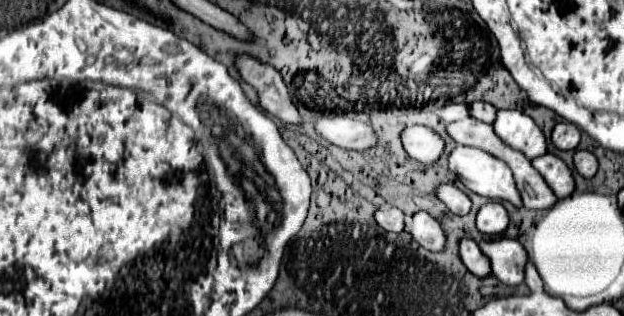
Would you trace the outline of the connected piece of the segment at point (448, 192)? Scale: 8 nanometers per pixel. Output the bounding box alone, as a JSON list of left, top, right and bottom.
[435,184,471,216]

